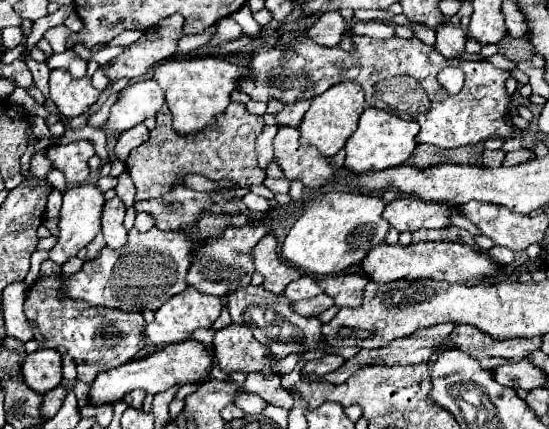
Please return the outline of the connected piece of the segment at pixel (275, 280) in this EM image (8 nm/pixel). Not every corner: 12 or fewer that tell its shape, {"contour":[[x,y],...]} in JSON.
{"contour":[[275,234],[253,248],[255,270],[263,286],[283,294],[289,282],[301,278],[277,252]]}

